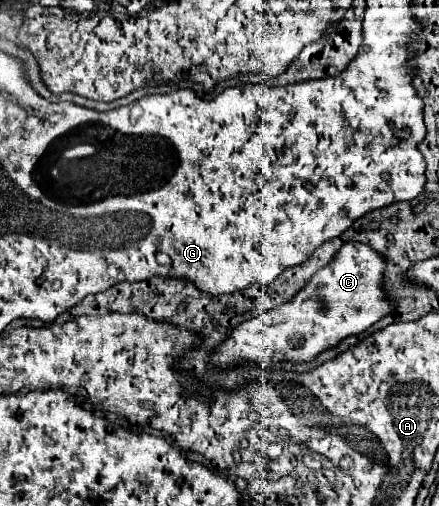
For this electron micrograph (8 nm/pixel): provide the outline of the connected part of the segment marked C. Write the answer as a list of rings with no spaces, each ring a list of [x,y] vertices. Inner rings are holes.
[[[346,242],[334,260],[316,272],[294,300],[238,326],[230,334],[230,340],[216,348],[210,364],[230,366],[240,358],[258,360],[262,366],[274,366],[280,360],[310,362],[318,352],[334,348],[346,336],[364,332],[392,310],[380,286],[384,268],[382,258],[370,246]]]

